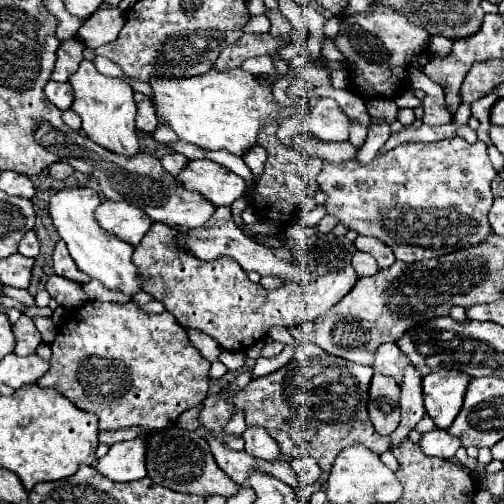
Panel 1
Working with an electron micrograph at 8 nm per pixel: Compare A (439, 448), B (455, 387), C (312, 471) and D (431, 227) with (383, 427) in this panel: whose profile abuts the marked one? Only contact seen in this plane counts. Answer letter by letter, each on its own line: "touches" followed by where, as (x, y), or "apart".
A: apart
B: apart
C: apart
D: apart

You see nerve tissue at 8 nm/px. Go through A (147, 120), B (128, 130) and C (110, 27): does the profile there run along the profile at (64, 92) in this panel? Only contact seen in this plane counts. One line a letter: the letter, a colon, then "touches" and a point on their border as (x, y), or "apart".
A: apart
B: touches (73, 94)
C: apart

